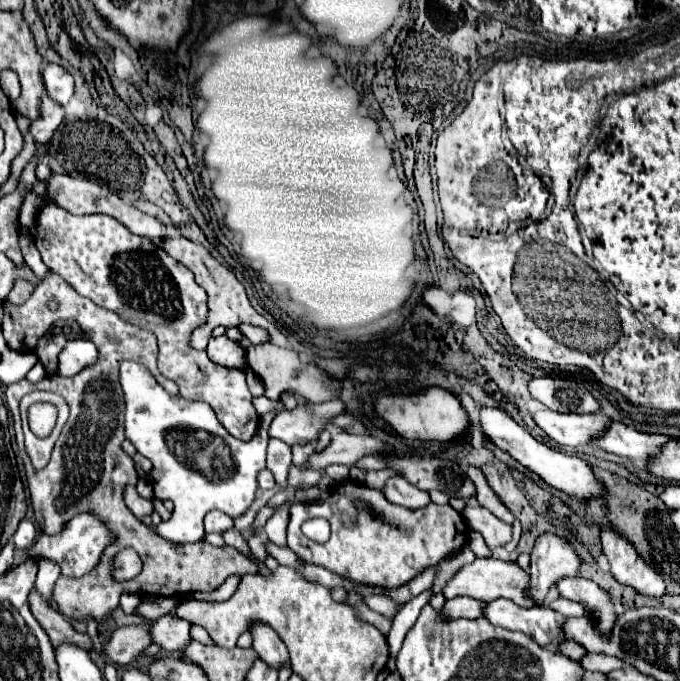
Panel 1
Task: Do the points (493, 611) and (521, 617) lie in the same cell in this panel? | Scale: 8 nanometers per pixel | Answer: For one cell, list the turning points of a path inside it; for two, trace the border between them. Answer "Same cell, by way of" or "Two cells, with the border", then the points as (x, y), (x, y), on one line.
Same cell, by way of (507, 616)

